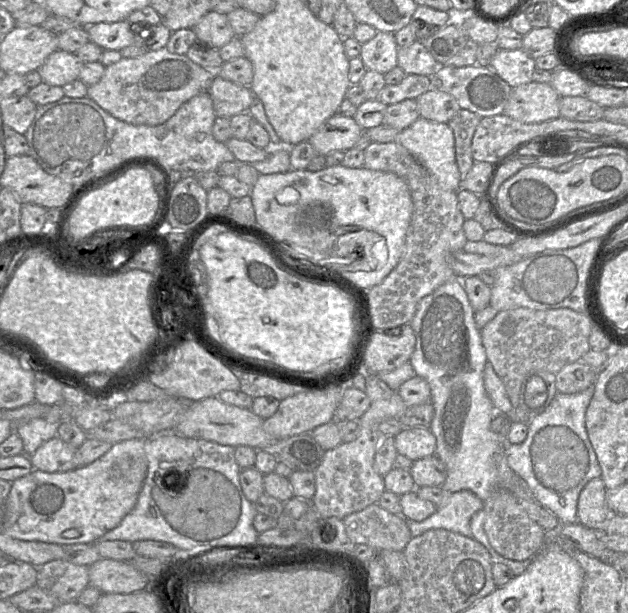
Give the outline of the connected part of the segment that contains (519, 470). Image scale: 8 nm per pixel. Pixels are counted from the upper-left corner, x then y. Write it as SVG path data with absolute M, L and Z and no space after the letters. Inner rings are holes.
M595 382L578 393L563 394L557 392L549 406L529 423L526 439L519 444L511 444L509 441L507 443L508 465L527 483L536 501L556 515L562 524L578 522L577 506L580 492L590 480L602 475L585 425L585 413L594 391Z

